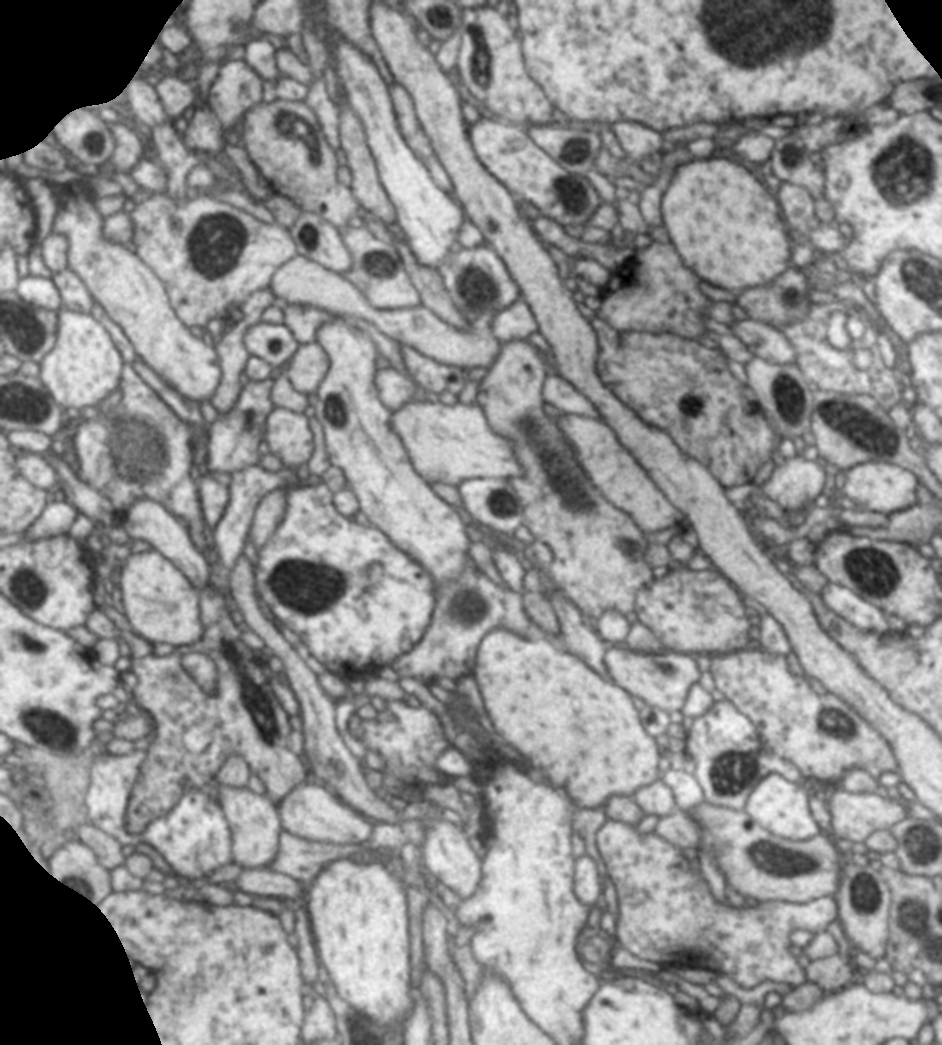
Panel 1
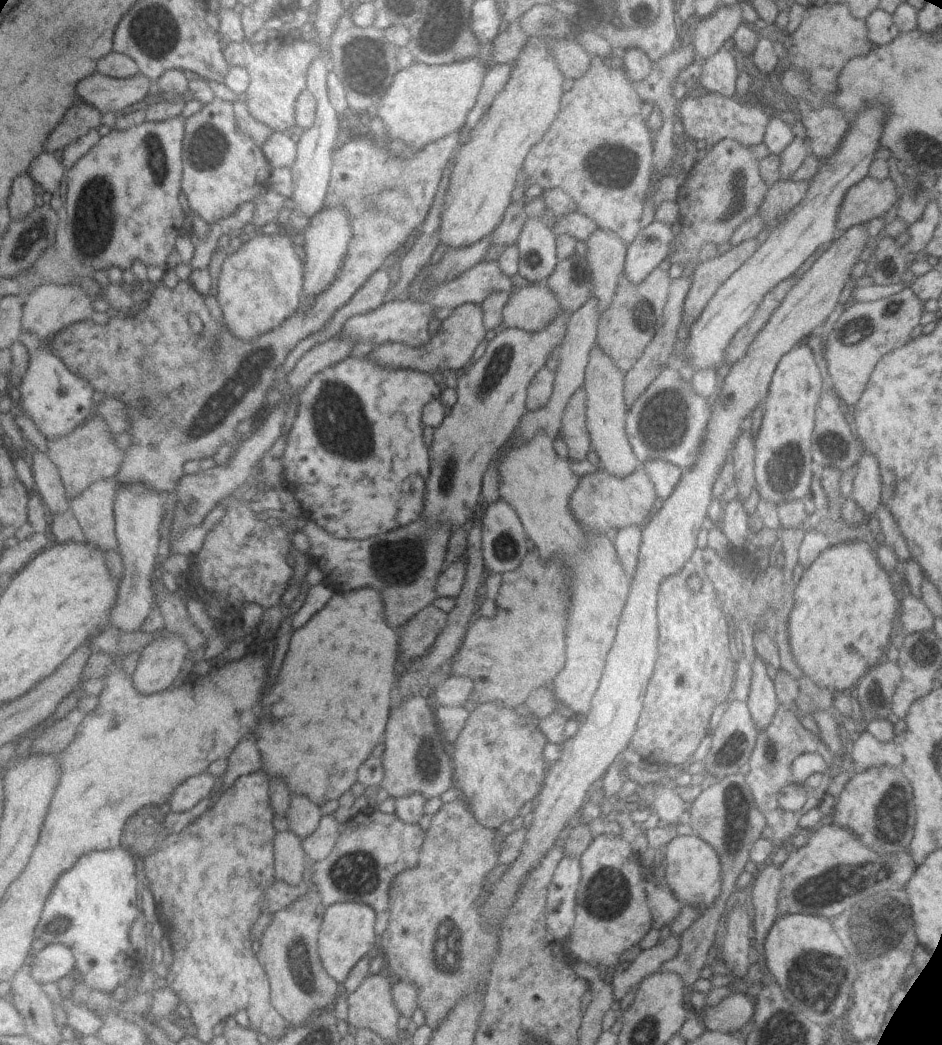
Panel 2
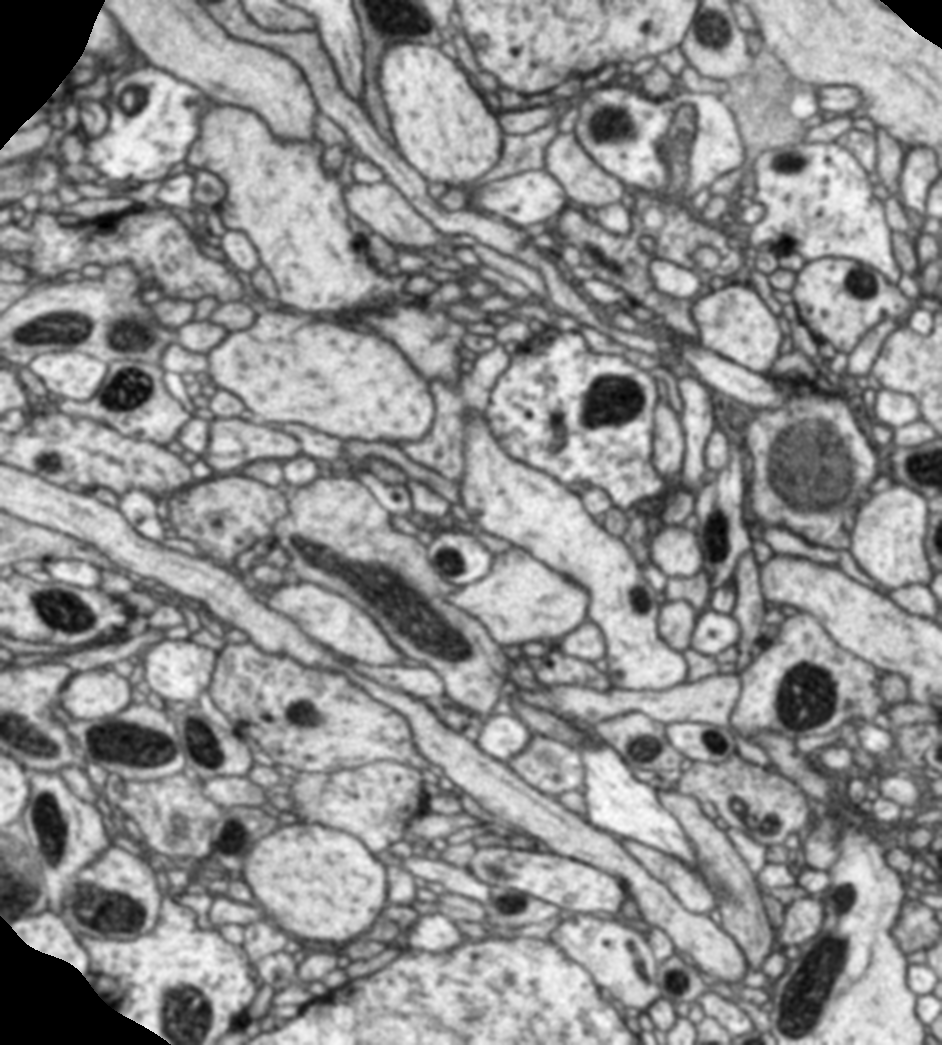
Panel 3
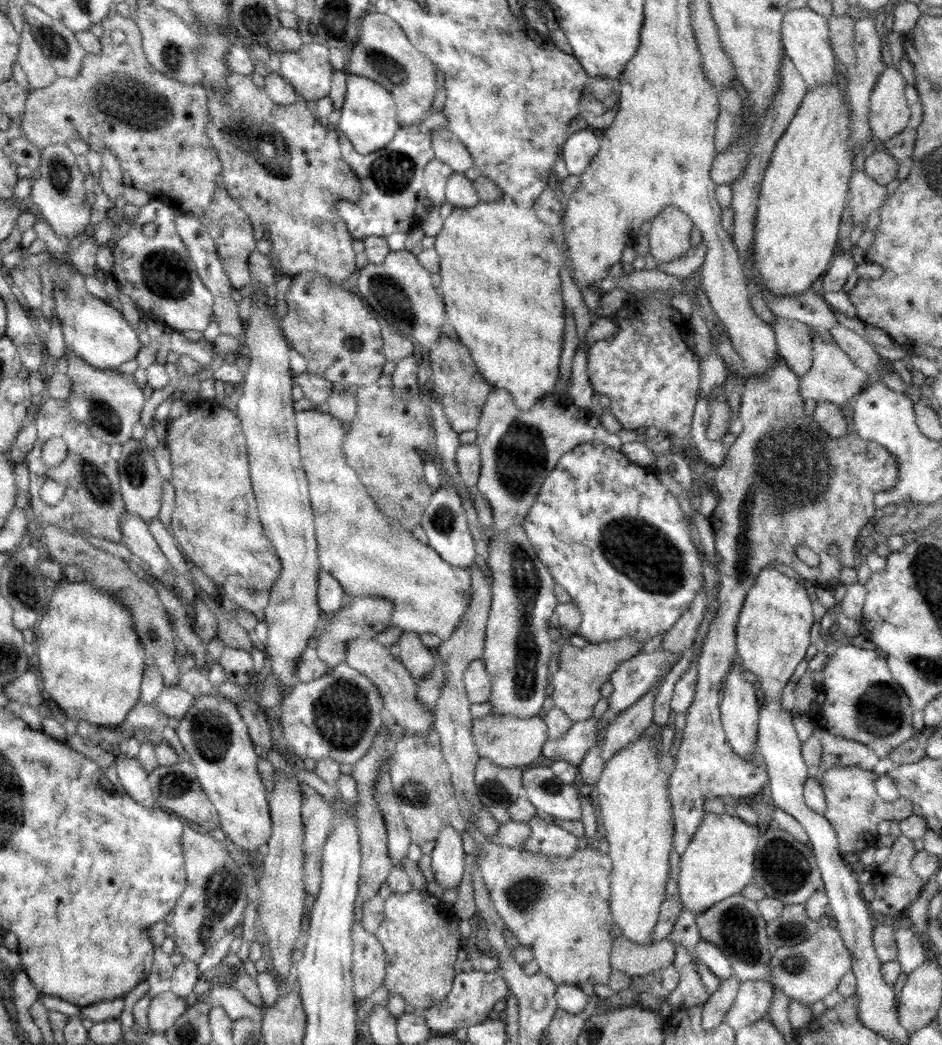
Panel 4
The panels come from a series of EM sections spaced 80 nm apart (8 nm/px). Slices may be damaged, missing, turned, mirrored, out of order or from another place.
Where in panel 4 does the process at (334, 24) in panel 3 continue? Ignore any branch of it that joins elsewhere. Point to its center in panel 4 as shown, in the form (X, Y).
(805, 34)

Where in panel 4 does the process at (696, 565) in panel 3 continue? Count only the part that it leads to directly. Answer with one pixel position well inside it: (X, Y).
(578, 675)

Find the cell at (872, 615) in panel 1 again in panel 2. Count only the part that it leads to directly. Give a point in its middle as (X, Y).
(563, 889)

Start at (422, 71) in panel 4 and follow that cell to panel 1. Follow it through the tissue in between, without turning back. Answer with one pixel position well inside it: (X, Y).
(752, 860)

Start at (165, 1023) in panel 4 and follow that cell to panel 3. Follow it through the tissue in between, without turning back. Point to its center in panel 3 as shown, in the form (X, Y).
(681, 1038)

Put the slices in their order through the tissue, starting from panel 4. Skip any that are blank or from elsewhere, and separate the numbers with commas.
4, 2, 1, 3

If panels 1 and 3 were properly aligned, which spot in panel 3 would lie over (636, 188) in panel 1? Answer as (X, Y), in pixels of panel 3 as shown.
(425, 892)

